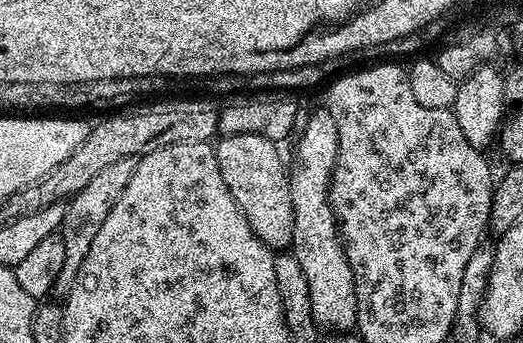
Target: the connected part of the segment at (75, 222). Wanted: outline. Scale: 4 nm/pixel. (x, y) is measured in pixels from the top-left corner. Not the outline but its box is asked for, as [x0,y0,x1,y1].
[54,159,135,293]

